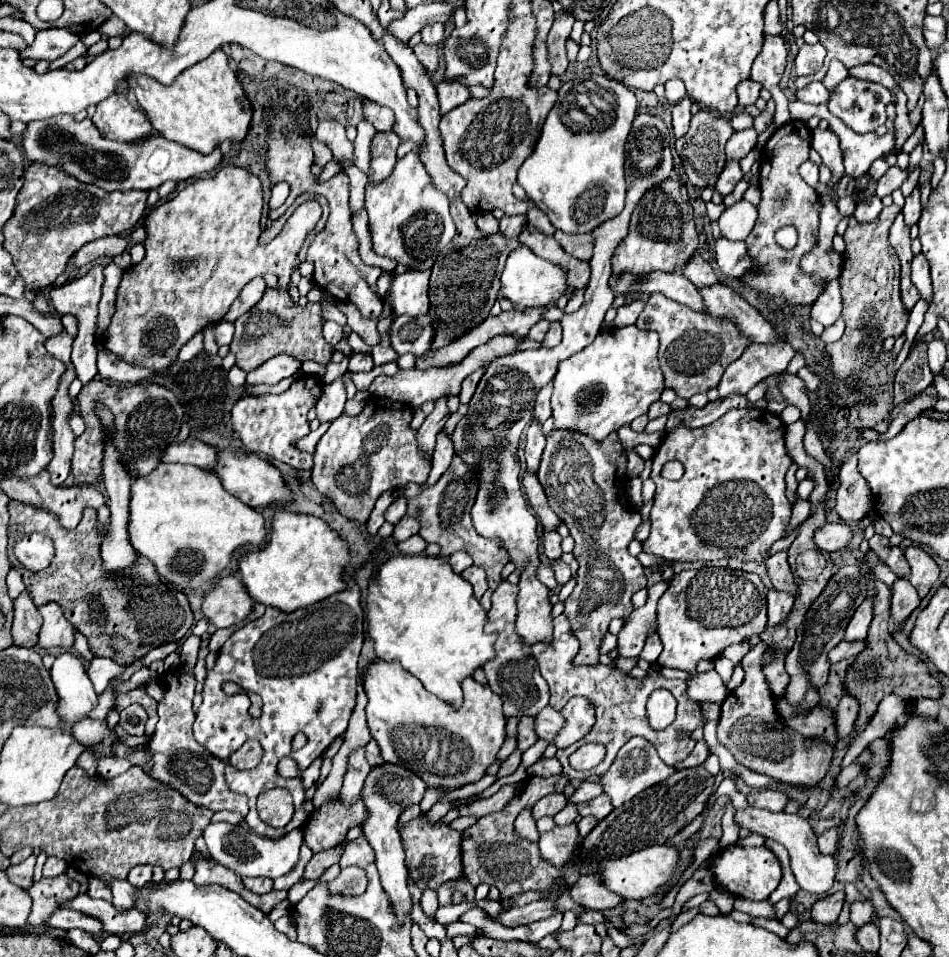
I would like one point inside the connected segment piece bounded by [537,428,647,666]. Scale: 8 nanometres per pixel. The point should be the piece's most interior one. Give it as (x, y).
(585, 481)

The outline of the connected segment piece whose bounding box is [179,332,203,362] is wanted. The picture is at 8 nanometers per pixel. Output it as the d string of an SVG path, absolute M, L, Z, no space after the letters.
M199 332L199 336L195 336L193 340L189 340L189 342L185 344L185 348L179 352L179 362L193 360L201 350L203 350L203 336L201 336L201 332Z

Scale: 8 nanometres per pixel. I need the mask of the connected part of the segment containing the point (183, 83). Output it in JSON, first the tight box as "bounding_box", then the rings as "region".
{"bounding_box":[127,50,251,154],"region":[[[215,50],[209,58],[183,70],[169,86],[137,74],[129,76],[127,82],[157,134],[201,154],[209,154],[223,140],[243,140],[249,132],[251,104],[245,98],[239,78],[229,70],[223,50]]]}

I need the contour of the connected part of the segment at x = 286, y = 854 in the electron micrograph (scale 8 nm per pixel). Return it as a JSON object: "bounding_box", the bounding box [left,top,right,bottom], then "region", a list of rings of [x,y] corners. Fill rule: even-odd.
{"bounding_box":[203,824,303,878],"region":[[[209,824],[203,832],[203,838],[207,842],[207,848],[213,856],[213,860],[217,860],[219,864],[223,864],[225,868],[231,868],[233,872],[237,872],[241,878],[245,876],[265,876],[265,878],[279,878],[289,874],[297,860],[299,860],[299,846],[303,844],[303,834],[299,830],[289,832],[287,836],[283,836],[281,840],[267,840],[255,832],[251,832],[251,828],[247,828],[247,824]]]}

